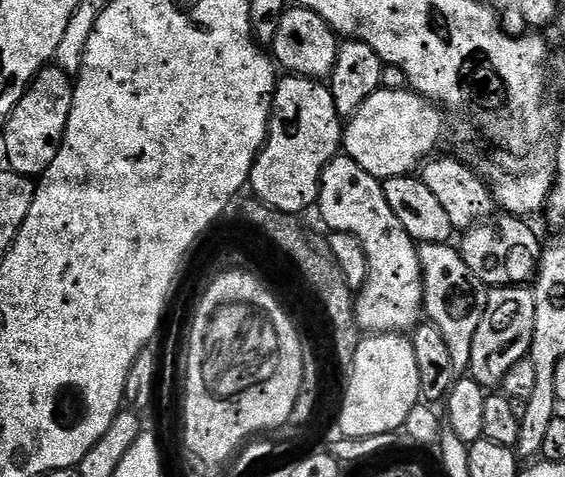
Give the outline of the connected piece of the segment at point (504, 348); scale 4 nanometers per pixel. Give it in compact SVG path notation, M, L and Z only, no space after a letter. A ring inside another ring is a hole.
M494 287L490 289L488 307L476 339L472 339L472 359L469 376L480 383L483 389L494 391L501 386L516 363L527 360L532 335L536 327L536 303L533 292L526 287Z

